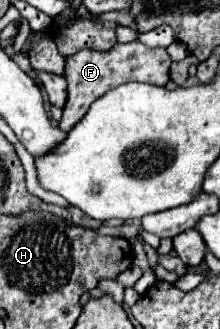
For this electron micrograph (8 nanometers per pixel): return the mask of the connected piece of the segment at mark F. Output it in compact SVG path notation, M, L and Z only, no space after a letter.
M137 40L127 42L127 44L115 44L107 52L81 50L73 56L67 56L65 58L67 102L63 106L63 116L59 120L59 128L69 132L85 116L85 112L93 100L97 100L105 92L109 92L125 82L137 80L137 82L147 82L147 84L155 84L155 86L165 86L169 82L169 66L171 66L171 58L165 48L149 48Z

